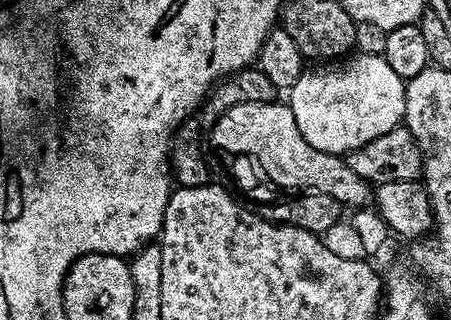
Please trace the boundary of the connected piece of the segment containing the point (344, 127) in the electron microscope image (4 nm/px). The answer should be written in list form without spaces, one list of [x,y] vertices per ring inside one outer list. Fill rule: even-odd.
[[[357,52],[336,64],[322,66],[325,66],[322,70],[310,69],[302,73],[300,80],[287,91],[287,105],[295,116],[295,124],[299,124],[299,132],[303,132],[303,140],[307,140],[311,148],[344,156],[355,148],[363,148],[363,144],[375,140],[375,136],[383,136],[383,132],[391,132],[391,128],[402,125],[405,116],[406,79],[395,76],[391,64],[387,64],[384,56]]]

